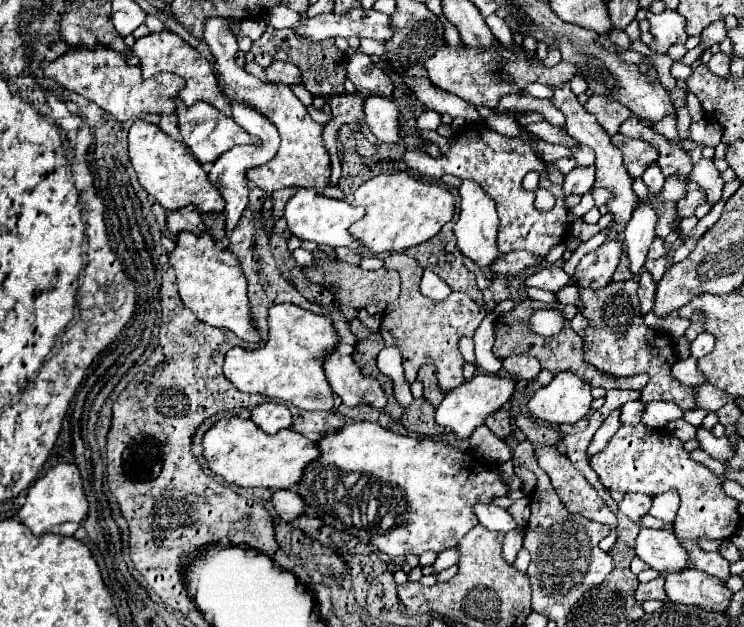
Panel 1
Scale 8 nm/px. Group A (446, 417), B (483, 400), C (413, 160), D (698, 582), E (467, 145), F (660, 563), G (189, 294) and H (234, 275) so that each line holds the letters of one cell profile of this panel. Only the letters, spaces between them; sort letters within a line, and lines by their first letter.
A B
C E
D
F
G H

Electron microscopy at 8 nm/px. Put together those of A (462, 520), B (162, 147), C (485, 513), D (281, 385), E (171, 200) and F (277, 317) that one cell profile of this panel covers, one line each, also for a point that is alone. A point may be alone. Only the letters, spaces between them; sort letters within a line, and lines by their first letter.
A
B E
C
D F

